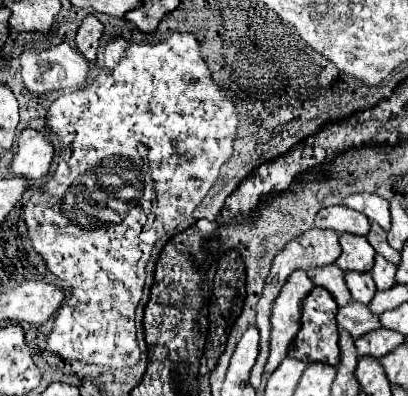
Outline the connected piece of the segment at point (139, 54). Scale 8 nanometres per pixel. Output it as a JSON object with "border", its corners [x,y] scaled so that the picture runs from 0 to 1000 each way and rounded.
{"border":[[[424,81],[409,101],[385,106],[385,111],[336,111],[336,106],[311,106],[301,96],[282,96],[262,111],[257,121],[257,167],[238,187],[223,217],[208,217],[199,227],[184,227],[174,237],[159,237],[140,247],[110,293],[110,318],[120,333],[130,333],[145,359],[150,359],[150,404],[135,439],[76,495],[66,520],[56,525],[61,540],[61,566],[66,566],[66,591],[71,606],[86,626],[86,636],[110,657],[115,677],[150,707],[159,707],[174,722],[174,747],[150,768],[140,783],[130,833],[115,848],[115,884],[145,894],[159,909],[194,909],[208,919],[248,919],[267,929],[311,929],[331,924],[346,904],[346,884],[336,859],[336,826],[326,803],[350,742],[355,722],[355,672],[365,662],[370,631],[387,609],[412,593],[419,604],[429,591],[456,581],[480,561],[473,548],[473,530],[493,515],[493,505],[507,495],[527,455],[542,444],[542,429],[551,414],[566,414],[571,404],[571,359],[581,343],[581,318],[586,318],[586,288],[576,273],[576,242],[522,207],[517,177],[507,172],[493,126],[488,126],[488,101],[473,86],[444,86]]]}

